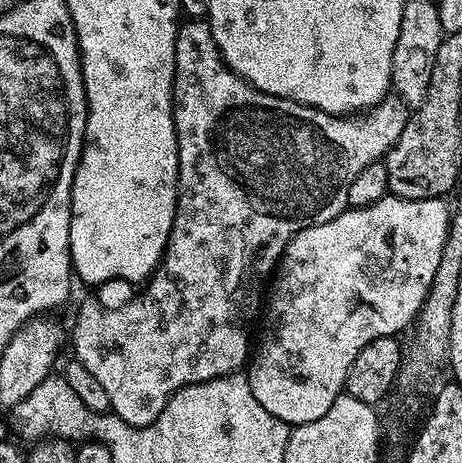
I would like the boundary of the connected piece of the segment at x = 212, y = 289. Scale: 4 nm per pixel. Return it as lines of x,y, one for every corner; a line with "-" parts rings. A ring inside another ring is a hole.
191,18
186,22
180,23
177,42
175,43
175,81
173,82
171,97
175,100
175,133
177,134
177,146
179,147
179,197
177,198
177,206
175,207
173,230
169,234
167,248
163,251
163,259
160,260
159,266
155,270
155,275
142,285
141,291
143,291
143,293
141,293
140,296
135,296
132,300
125,301
120,308
102,308
95,300
85,301
84,304
80,306
79,313
75,316
75,329
73,329
72,332
70,329
69,332
69,344
72,344
72,346
75,347
75,352
73,352
74,359
79,360
81,366
85,366
85,370
89,370
89,374
93,374
93,378
97,378
97,382
101,382
101,387
104,388
105,394
109,394
109,402
111,403
110,411
112,413
116,412
116,414
120,416
120,421
122,421
123,424
128,424
134,428
144,428
145,426
152,424
161,414
161,410
165,410
165,406
169,402
171,395
177,390
186,387
187,384
204,384
205,381
212,380
218,376
229,376
238,373
240,369
248,363
249,344
247,348
247,335
251,332
251,319
254,318
255,311
257,311
256,316
260,311
261,301
265,296
265,285
268,283
269,277
274,273
279,263
279,257
282,256
284,250
286,250
287,244
291,241
291,237
295,236
303,228
317,226
321,222
329,222
333,218
337,218
341,215
342,212
347,211
349,207
349,186
353,186
353,178
357,178
357,174
361,174
361,170
365,170
365,166
382,161
384,157
386,157
387,151
394,146
397,142
397,138
401,138
401,130
405,130
405,122
409,115
407,105
398,98
383,100
379,104
376,104
374,108
368,108
367,111
362,114
334,116
328,112
317,110
313,106
305,106
301,102
293,102
292,100
286,100
285,98
274,96
273,94
265,95
265,93
252,87
246,80
242,80
240,76
236,75
233,69
228,68
226,62
223,60
222,54
219,52
219,47
215,45
215,39
211,33
211,25
199,18

